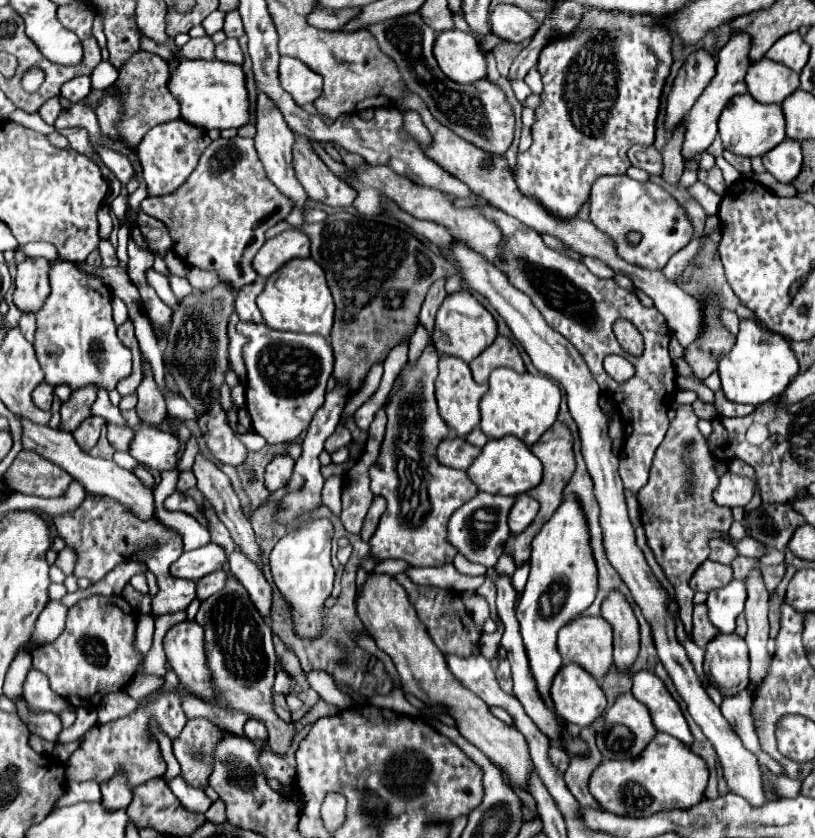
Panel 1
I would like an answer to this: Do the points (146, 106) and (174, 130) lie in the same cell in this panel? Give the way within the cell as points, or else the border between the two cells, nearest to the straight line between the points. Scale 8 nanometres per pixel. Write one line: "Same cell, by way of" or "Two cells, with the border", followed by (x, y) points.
Two cells, with the border (137, 152), (140, 141), (142, 141), (142, 139), (146, 136), (146, 133), (148, 133), (148, 131), (152, 130), (152, 127), (180, 118)

